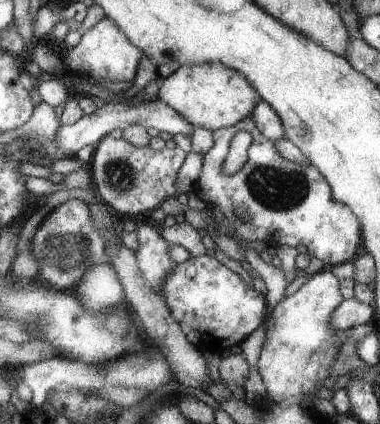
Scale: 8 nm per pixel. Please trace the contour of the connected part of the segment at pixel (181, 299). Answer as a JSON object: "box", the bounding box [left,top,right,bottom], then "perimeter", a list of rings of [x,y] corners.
{"box":[161,255,267,354],"perimeter":[[[200,255],[199,257],[190,257],[183,263],[177,265],[167,274],[161,294],[165,303],[168,305],[172,316],[182,327],[184,334],[188,334],[194,329],[200,332],[200,347],[202,350],[210,350],[215,353],[226,354],[232,346],[238,346],[241,342],[252,334],[260,325],[265,322],[267,316],[267,304],[265,296],[256,289],[244,283],[237,273],[221,264],[216,257]]]}

